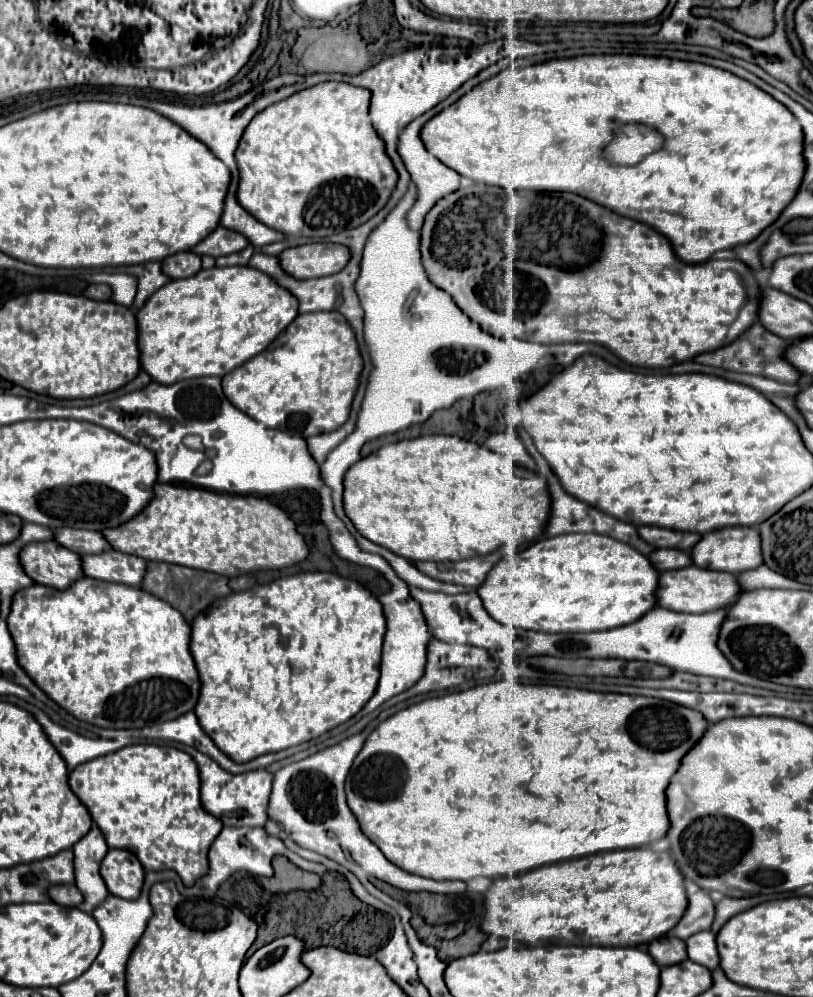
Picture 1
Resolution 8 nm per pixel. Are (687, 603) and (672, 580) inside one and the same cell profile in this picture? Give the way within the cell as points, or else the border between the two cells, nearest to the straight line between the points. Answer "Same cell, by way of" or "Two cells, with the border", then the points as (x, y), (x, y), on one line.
Same cell, by way of (677, 601)

